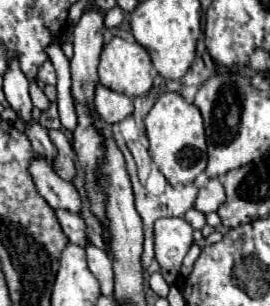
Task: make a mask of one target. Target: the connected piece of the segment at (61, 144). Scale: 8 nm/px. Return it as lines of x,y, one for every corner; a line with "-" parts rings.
49,129
47,133
49,133
49,137
51,137
51,141
53,141
55,149
57,149
55,159
49,161
49,165
55,167
57,173
61,173
59,167
65,167
65,181
71,181
75,177
75,173
77,173
75,171
75,153
73,153
73,147
71,147
71,143
69,143
69,139
67,139
67,135
63,131

